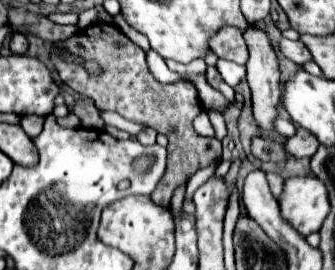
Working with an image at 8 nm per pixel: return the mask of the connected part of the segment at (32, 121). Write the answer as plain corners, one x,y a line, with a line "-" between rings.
32,114
32,116
22,116
22,118
20,118
20,126
24,128
24,132
26,132
30,138
34,138
34,136
38,136
38,134
42,132
44,118
42,118
42,116
36,116
36,114

